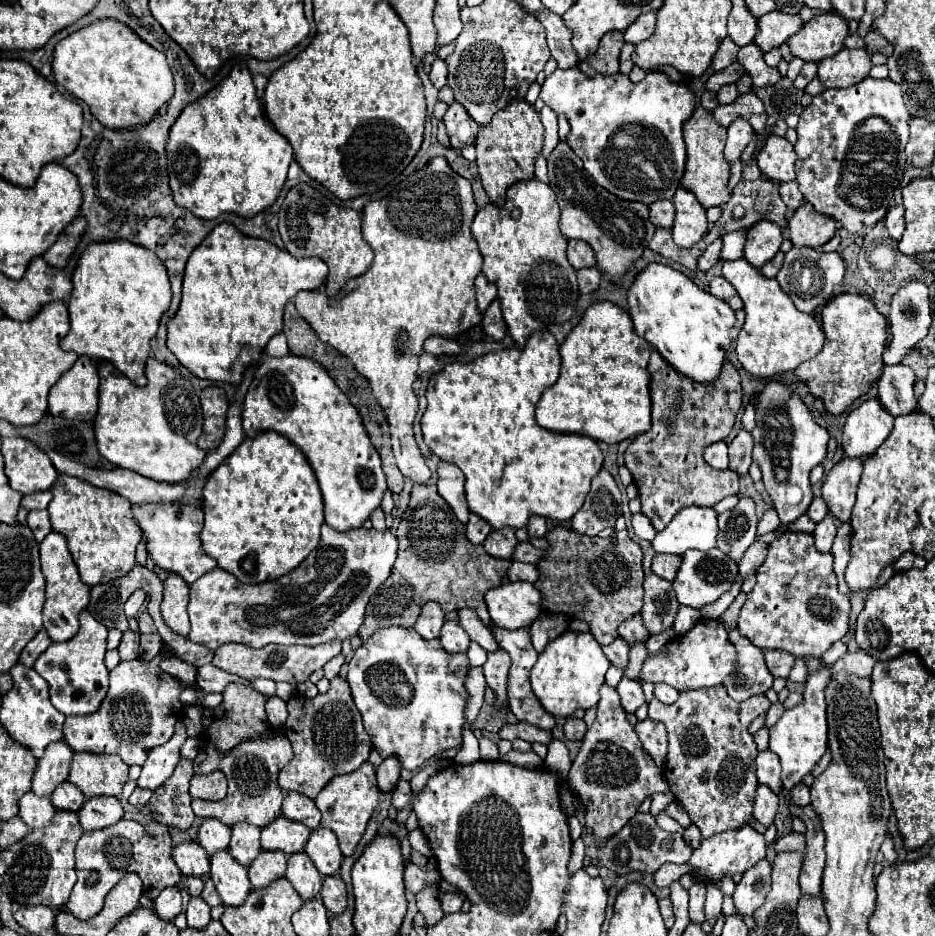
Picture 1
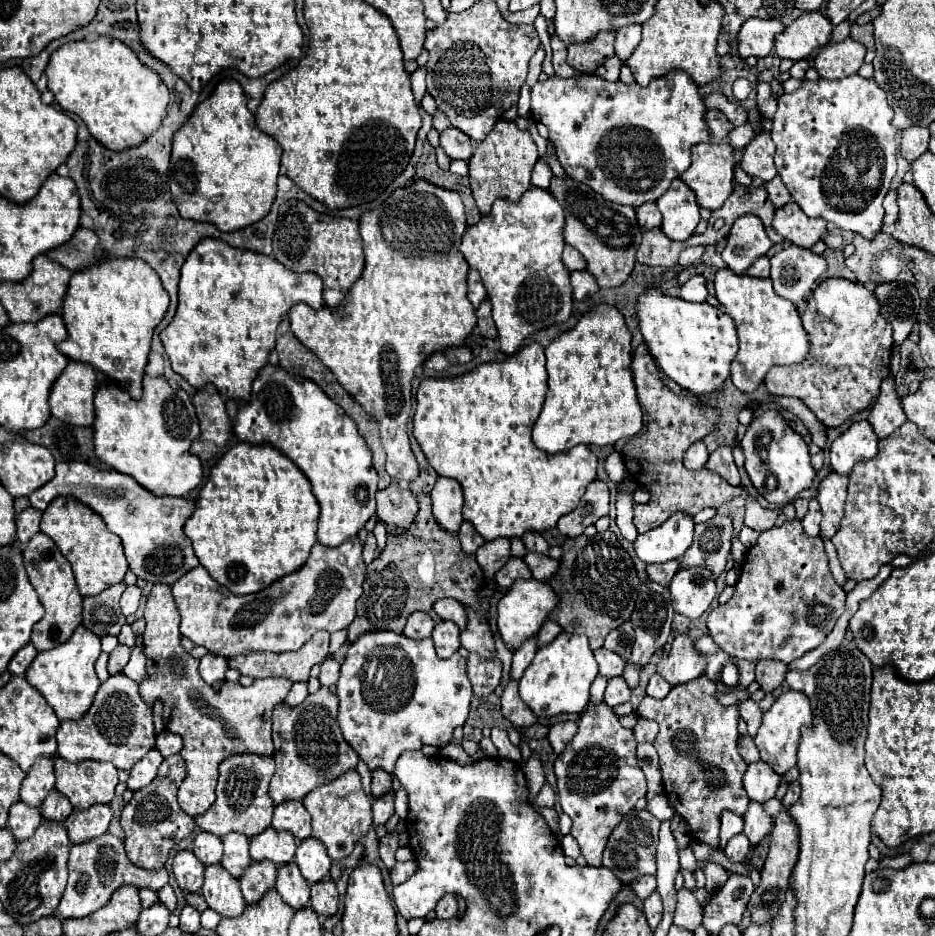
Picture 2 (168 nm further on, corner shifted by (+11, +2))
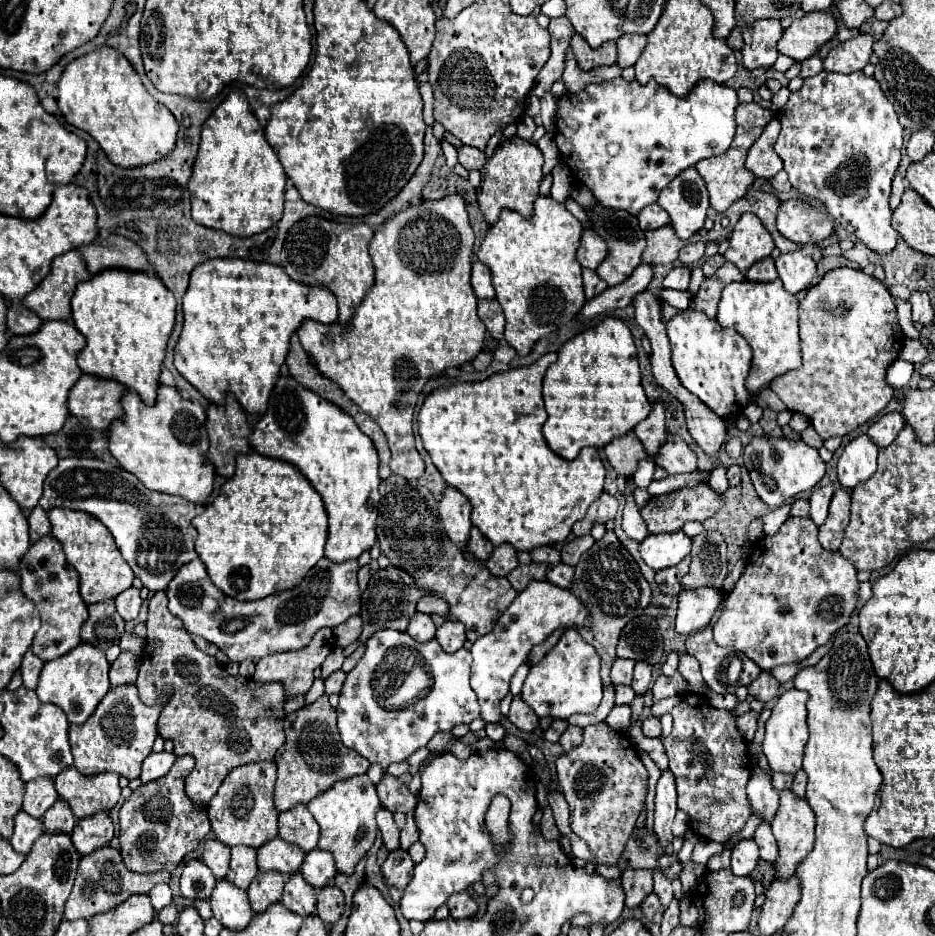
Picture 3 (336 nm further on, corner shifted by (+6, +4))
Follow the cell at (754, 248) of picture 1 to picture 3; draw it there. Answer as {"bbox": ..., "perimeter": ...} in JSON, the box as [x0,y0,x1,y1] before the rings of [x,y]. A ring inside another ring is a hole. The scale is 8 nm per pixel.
{"bbox":[724,214,774,274],"perimeter":[[[742,214],[732,230],[730,248],[726,250],[724,258],[746,274],[754,262],[770,256],[772,248],[774,240],[762,222],[754,214]]]}

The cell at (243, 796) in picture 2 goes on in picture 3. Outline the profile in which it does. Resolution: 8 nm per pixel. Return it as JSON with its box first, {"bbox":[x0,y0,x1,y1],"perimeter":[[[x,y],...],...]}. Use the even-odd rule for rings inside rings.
{"bbox":[208,760,278,848],"perimeter":[[[272,760],[250,762],[234,768],[222,782],[218,794],[208,804],[208,818],[216,838],[228,848],[244,844],[260,848],[278,836],[278,810],[272,802],[276,782],[276,764]]]}

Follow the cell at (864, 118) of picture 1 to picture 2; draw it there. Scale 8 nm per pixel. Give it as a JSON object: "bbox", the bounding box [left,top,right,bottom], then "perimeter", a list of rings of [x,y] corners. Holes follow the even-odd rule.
{"bbox":[773,74,897,238],"perimeter":[[[859,74],[841,80],[803,80],[803,86],[793,94],[783,94],[779,100],[777,114],[773,118],[773,142],[775,142],[775,166],[793,200],[809,218],[823,218],[833,222],[841,230],[857,232],[865,238],[873,238],[881,230],[883,222],[883,198],[889,192],[891,178],[897,170],[897,144],[895,126],[891,124],[893,108],[887,104],[885,90],[873,80],[861,78]],[[869,168],[877,168],[877,184],[861,184],[863,174]]]}

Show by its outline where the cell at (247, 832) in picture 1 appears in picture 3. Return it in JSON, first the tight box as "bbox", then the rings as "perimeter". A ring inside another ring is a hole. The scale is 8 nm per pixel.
{"bbox":[226,846,258,890],"perimeter":[[[234,846],[232,860],[230,860],[230,872],[226,874],[228,882],[238,886],[240,890],[248,890],[248,886],[256,878],[256,874],[258,874],[256,850],[250,846]]]}

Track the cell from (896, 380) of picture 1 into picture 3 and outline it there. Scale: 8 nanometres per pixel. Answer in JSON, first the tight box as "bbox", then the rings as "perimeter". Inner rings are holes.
{"bbox":[868,412,906,448],"perimeter":[[[890,412],[890,414],[882,416],[876,424],[870,426],[868,436],[870,436],[870,440],[876,442],[878,448],[886,448],[886,446],[890,446],[890,444],[894,442],[894,438],[896,438],[898,432],[904,428],[904,424],[906,424],[906,422],[904,422],[902,414]]]}

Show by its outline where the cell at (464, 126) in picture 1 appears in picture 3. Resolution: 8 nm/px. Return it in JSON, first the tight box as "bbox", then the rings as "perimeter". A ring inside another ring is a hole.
{"bbox":[458,146,486,170],"perimeter":[[[462,146],[458,150],[458,162],[466,168],[466,170],[480,170],[486,164],[486,156],[484,152],[480,152],[478,148],[470,148],[470,146]]]}

